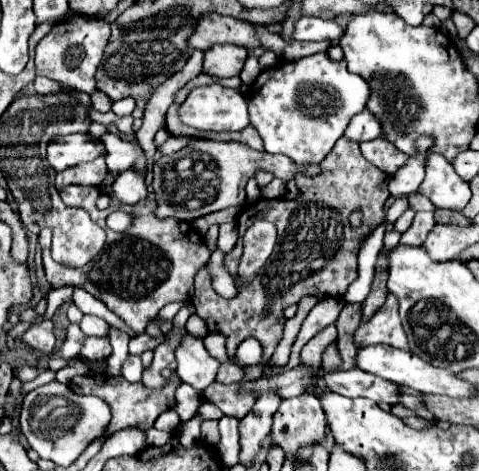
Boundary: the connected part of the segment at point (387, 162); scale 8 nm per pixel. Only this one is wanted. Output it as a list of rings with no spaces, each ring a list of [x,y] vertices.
[[[377,137],[373,141],[361,143],[361,151],[363,151],[363,155],[365,155],[367,161],[371,161],[373,165],[377,165],[387,175],[397,173],[397,169],[401,169],[407,163],[407,159],[409,159],[395,145],[387,143],[383,137]]]

